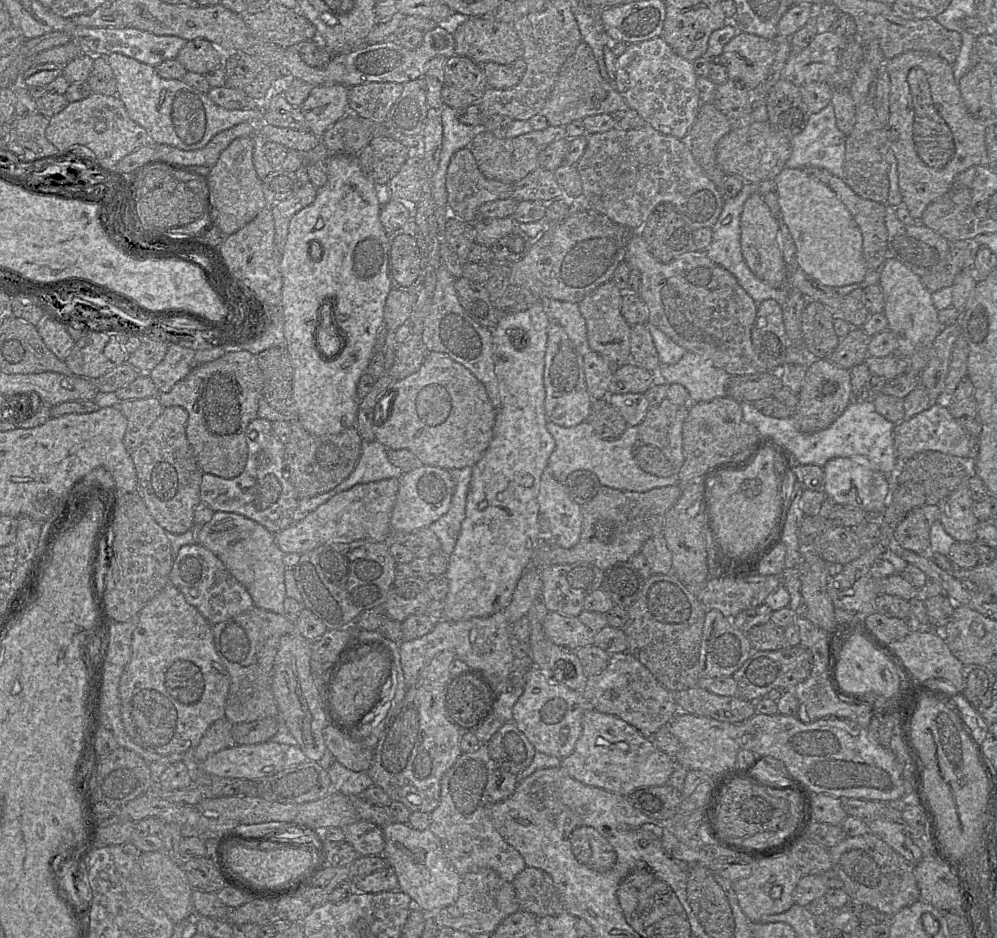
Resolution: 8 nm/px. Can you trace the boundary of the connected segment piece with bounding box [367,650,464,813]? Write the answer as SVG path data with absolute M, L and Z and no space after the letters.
M451 651L436 655L420 672L417 682L407 689L403 700L389 711L389 719L374 748L368 774L374 785L381 787L392 801L403 803L411 812L431 813L440 802L440 782L444 773L462 754L460 739L464 733L448 717L446 711L447 687L451 680L450 665L456 659Z

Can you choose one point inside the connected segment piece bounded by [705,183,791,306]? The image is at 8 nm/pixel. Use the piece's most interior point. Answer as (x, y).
(725, 250)

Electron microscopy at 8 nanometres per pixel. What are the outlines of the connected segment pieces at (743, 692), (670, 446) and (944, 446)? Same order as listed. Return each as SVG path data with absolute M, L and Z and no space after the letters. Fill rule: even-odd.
M800 644L780 650L753 650L743 665L733 673L737 683L736 696L756 702L766 696L773 688L793 689L795 685L808 678L812 670L813 657L810 650Z
M664 398L658 405L650 407L643 421L638 425L639 443L658 448L668 459L675 470L684 462L682 449L682 426L687 416L688 405L678 405Z
M936 403L933 407L912 419L896 425L894 429L894 450L896 460L899 463L905 463L912 457L924 452L940 452L954 457L976 460L979 452L979 440L969 435L953 418L947 406Z

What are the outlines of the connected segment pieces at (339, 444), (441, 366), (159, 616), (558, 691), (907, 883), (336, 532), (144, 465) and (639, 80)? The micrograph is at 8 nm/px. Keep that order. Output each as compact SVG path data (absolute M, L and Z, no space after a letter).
M298 420L285 421L291 427L291 437L285 445L286 474L300 500L326 493L350 476L358 463L362 449L362 438L356 427L336 435L314 437Z
M428 352L426 359L417 372L389 385L385 402L382 403L380 408L380 418L376 420L379 422L379 426L374 426L373 419L373 432L376 440L388 450L407 449L418 458L422 465L440 467L447 470L462 469L467 466L473 467L482 458L492 439L495 416L496 409L492 405L484 385L466 367L455 362L444 353Z
M167 584L138 613L139 623L132 636L131 658L120 678L119 698L121 703L121 718L124 729L131 740L143 749L164 756L181 756L192 753L200 742L206 730L217 720L225 718L225 706L230 687L230 676L224 667L214 645L212 625L202 614L186 600L184 595L172 584Z
M532 666L522 695L512 709L512 721L527 737L535 750L562 759L572 753L582 733L582 717L592 709L581 691L575 691L548 677L548 674Z
M872 833L846 837L828 848L833 869L843 883L843 890L852 901L866 904L888 916L920 899L914 877L914 865L908 863L884 841Z
M398 478L355 485L336 494L299 522L274 534L275 542L284 554L304 554L334 542L372 540L389 543L391 541L390 520L398 489Z
M180 406L164 407L150 426L146 439L132 453L137 484L136 493L144 501L154 520L172 534L194 529L194 511L200 499L203 472L198 467L186 438L187 411Z
M661 36L628 44L626 51L616 59L616 89L629 108L636 110L645 124L664 135L682 140L687 140L702 105L697 88L697 78L692 62L676 54Z

